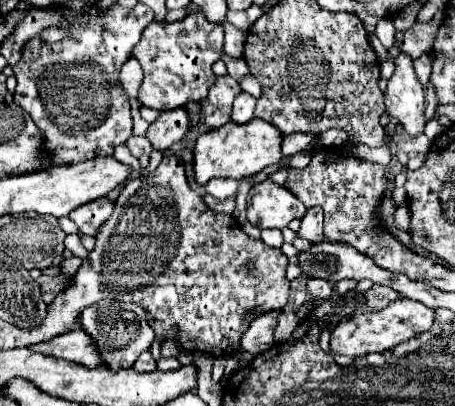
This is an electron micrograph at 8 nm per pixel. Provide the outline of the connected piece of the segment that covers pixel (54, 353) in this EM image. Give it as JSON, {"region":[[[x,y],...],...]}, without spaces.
{"region":[[[81,329],[69,331],[65,335],[51,339],[51,341],[31,345],[29,349],[35,353],[41,353],[41,355],[51,355],[51,357],[65,359],[71,363],[79,363],[83,367],[103,367],[97,347],[93,345],[91,337]]]}

